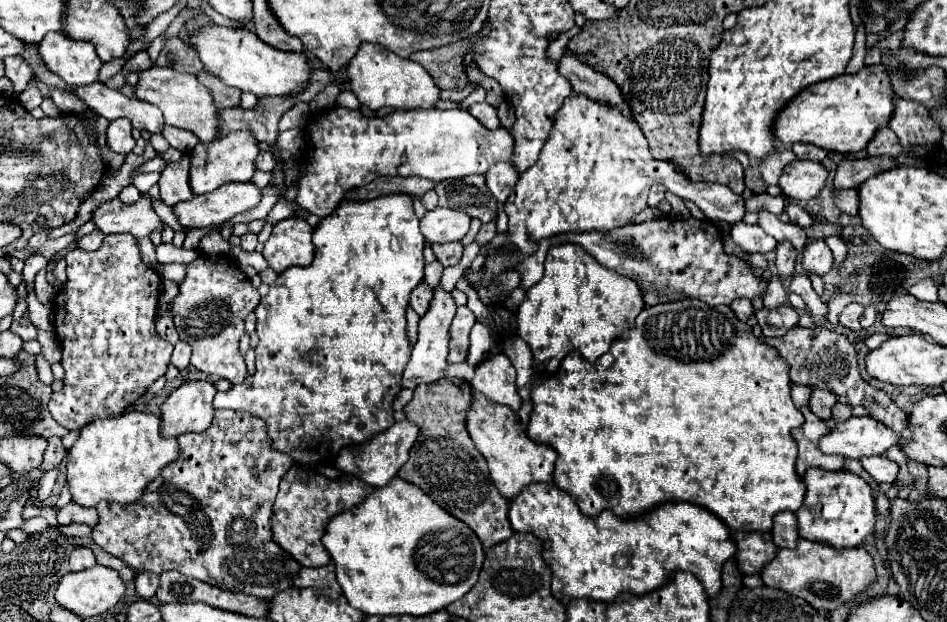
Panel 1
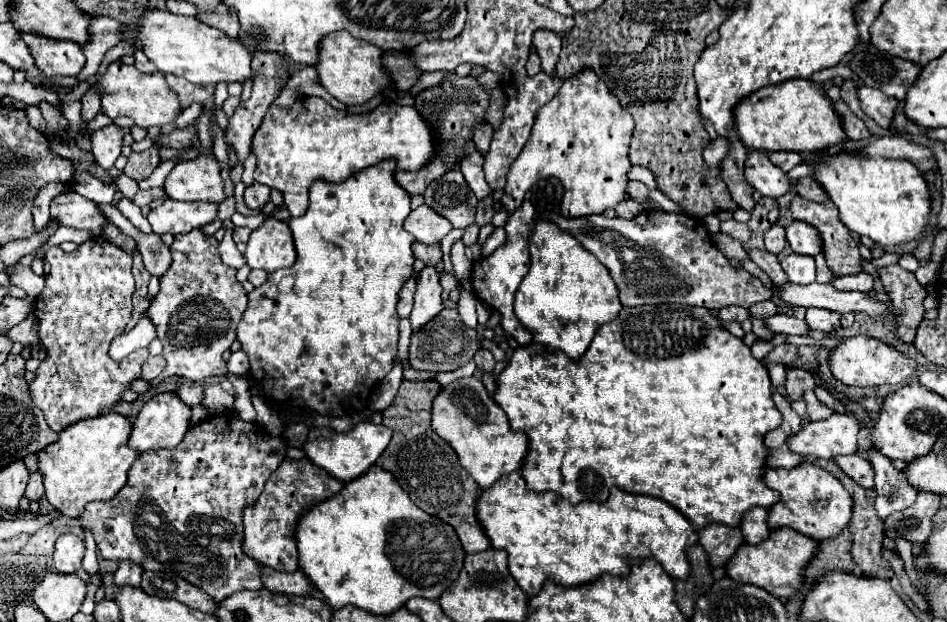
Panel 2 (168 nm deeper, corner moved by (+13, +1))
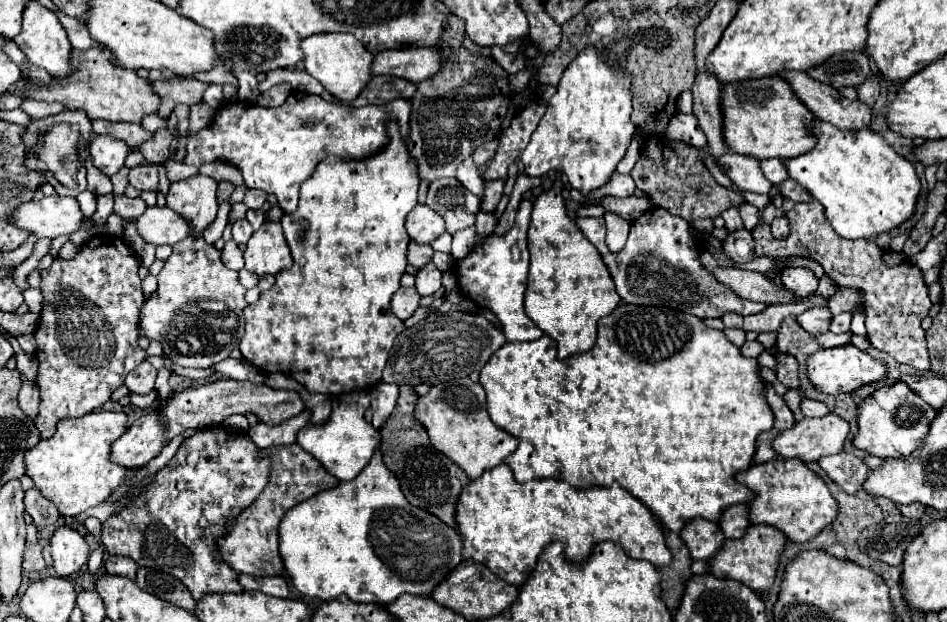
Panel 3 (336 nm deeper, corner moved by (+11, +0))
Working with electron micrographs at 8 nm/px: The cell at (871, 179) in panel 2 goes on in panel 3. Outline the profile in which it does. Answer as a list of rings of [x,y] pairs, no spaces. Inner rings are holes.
[[[818,118],[810,122],[808,130],[816,138],[816,148],[798,158],[784,160],[784,166],[788,176],[824,206],[826,220],[838,236],[870,240],[912,216],[920,180],[912,162],[900,156],[878,132],[872,128],[840,130]]]

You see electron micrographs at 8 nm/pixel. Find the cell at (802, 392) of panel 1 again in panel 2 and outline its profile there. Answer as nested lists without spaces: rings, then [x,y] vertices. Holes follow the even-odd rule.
[[[770,363],[768,365],[770,369],[770,379],[772,379],[772,385],[774,387],[780,387],[780,385],[784,385],[786,383],[786,369],[784,369],[784,365],[778,365],[778,363]]]

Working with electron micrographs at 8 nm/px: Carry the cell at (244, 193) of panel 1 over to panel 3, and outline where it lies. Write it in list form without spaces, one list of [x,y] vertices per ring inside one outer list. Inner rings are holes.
[[[166,206],[146,208],[146,212],[136,220],[136,230],[144,238],[144,242],[154,246],[160,244],[174,246],[176,242],[184,240],[190,234],[186,220],[182,220],[182,216],[178,216],[174,210]]]

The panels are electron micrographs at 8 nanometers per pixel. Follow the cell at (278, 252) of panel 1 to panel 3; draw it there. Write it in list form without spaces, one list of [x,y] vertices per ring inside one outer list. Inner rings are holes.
[[[264,222],[248,240],[244,252],[246,270],[258,276],[278,274],[282,268],[292,266],[292,254],[284,240],[280,222]]]

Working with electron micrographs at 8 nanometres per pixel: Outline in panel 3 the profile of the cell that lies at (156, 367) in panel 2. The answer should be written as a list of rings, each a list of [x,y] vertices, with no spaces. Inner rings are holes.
[[[144,360],[126,376],[124,384],[132,394],[148,394],[154,390],[154,380],[156,380],[156,368]]]

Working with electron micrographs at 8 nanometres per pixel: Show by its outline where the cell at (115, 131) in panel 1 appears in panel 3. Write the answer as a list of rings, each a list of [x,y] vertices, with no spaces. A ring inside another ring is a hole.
[[[96,136],[90,144],[90,156],[94,166],[106,174],[116,174],[128,156],[128,146],[122,140],[116,140],[112,136]]]

